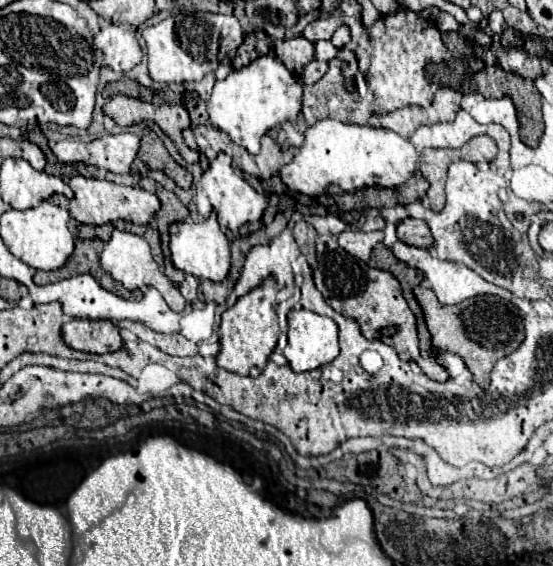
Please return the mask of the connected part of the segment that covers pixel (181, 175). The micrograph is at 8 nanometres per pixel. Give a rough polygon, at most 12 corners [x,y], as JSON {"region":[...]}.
{"region":[[153,130],[141,138],[139,158],[165,172],[179,188],[191,188],[191,174],[167,152]]}

